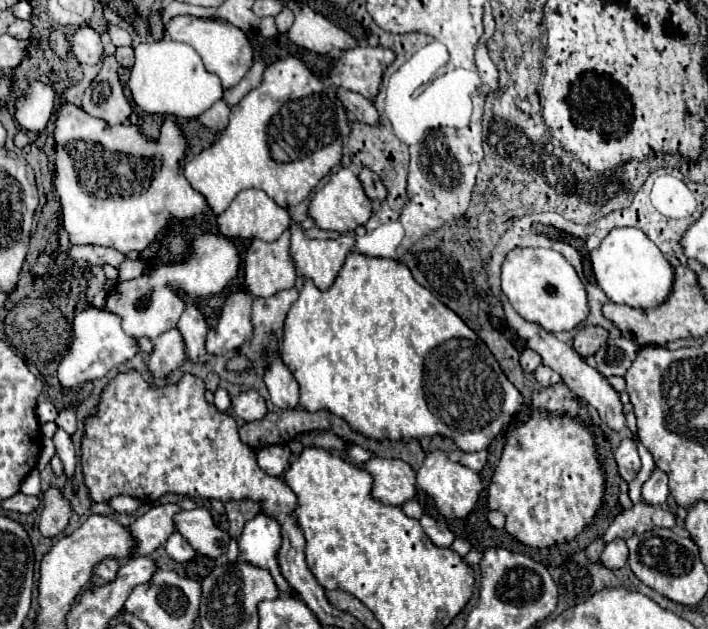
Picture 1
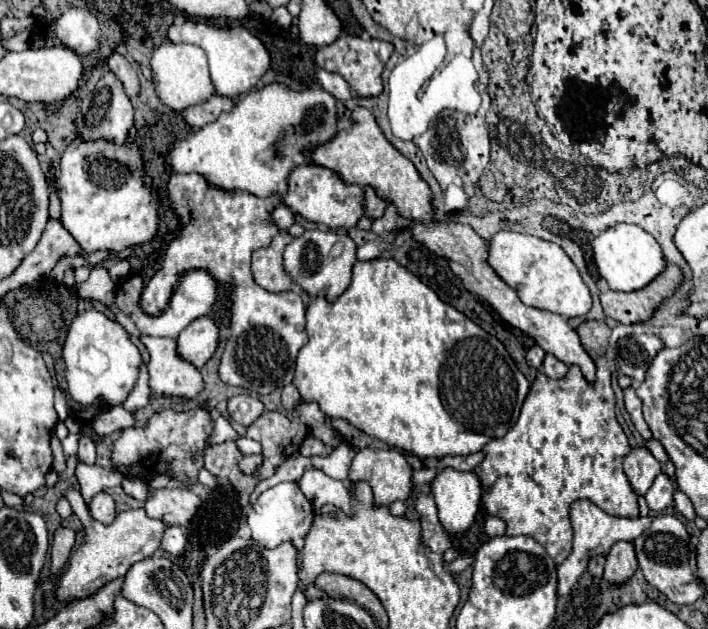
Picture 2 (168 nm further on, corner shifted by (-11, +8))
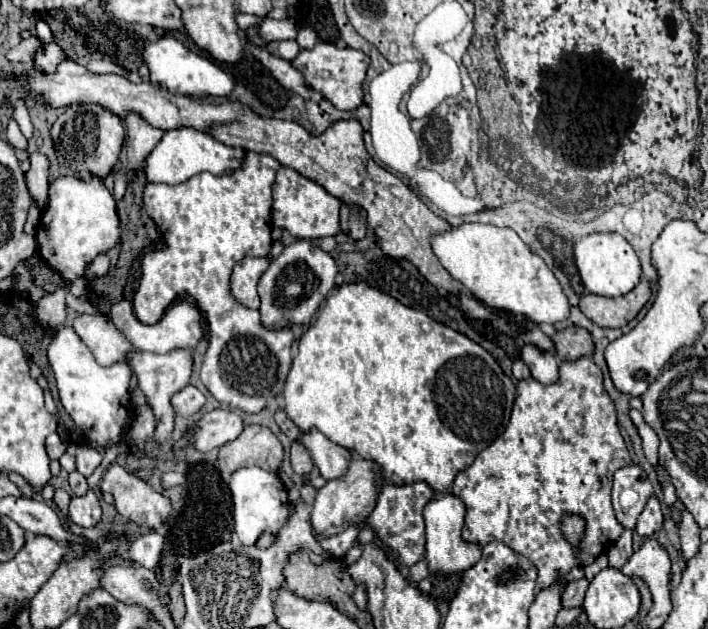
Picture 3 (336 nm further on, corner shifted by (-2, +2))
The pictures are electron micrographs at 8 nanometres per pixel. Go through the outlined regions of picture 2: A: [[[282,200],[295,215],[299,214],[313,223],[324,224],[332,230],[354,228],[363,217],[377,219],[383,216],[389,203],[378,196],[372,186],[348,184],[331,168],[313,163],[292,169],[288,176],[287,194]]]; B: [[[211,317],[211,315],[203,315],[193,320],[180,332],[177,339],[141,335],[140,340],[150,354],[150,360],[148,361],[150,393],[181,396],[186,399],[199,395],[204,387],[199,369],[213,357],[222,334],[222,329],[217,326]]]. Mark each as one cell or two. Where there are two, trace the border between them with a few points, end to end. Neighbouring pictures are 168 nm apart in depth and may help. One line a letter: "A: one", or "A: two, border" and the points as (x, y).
A: two, border (364, 187), (364, 202), (365, 216)
B: two, border (176, 339), (175, 350), (178, 355), (198, 369)

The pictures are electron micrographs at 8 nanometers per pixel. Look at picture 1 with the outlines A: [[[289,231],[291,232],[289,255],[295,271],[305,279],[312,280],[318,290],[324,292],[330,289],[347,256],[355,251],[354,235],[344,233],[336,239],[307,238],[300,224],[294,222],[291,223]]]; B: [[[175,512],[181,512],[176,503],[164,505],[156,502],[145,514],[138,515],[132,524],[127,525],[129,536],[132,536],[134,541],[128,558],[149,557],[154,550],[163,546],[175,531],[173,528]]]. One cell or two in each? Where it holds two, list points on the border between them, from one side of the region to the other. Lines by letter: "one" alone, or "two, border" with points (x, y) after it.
A: one
B: one

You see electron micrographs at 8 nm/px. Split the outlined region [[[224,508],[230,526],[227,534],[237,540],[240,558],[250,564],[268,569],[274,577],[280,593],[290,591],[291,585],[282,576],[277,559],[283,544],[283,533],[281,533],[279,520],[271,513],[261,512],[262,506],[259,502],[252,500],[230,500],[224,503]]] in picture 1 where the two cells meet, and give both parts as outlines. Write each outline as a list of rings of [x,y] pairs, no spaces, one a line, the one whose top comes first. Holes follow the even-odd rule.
[[[230,500],[224,503],[224,508],[230,526],[227,534],[237,540],[246,522],[259,514],[262,506],[252,500]]]
[[[259,512],[248,520],[237,539],[240,558],[250,564],[268,569],[280,593],[291,590],[291,585],[282,576],[277,559],[282,544],[283,533],[279,520],[271,513],[264,512]]]

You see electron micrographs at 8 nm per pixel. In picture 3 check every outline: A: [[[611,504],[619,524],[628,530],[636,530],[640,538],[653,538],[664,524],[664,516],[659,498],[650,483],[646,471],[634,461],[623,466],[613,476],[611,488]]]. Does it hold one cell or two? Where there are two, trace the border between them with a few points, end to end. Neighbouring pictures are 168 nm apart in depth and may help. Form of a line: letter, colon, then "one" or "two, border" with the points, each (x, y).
A: two, border (654, 495), (647, 500), (637, 516), (635, 529)

